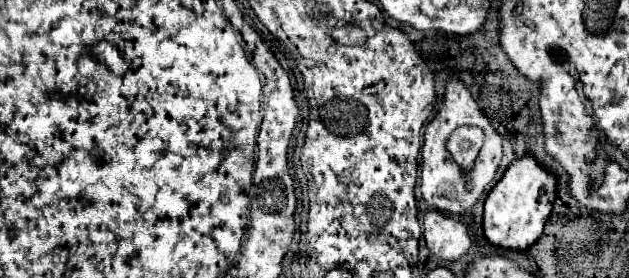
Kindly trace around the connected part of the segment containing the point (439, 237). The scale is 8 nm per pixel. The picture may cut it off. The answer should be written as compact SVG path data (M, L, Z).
M432 215L424 217L422 223L424 239L428 249L444 259L444 261L456 261L462 255L468 253L472 239L462 223L456 223L454 219L442 217L442 215Z

